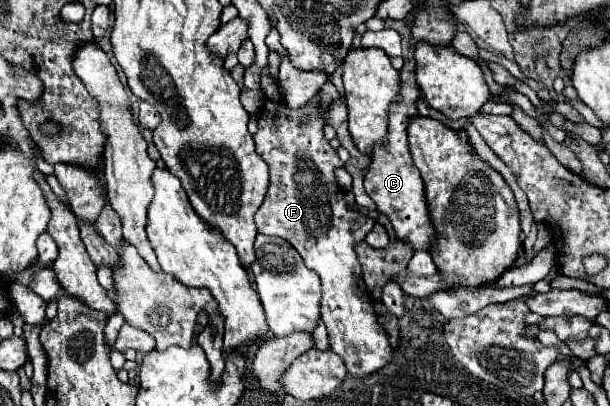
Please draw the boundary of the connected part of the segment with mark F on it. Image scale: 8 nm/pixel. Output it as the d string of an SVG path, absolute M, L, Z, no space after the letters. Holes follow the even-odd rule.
M320 97L310 99L302 109L292 111L284 103L266 99L258 133L254 135L256 153L270 167L270 187L254 221L258 233L282 237L302 255L308 269L316 271L322 281L322 321L328 329L330 349L342 357L346 369L354 377L366 377L394 359L386 329L378 323L374 301L362 279L362 265L356 255L356 245L372 231L374 219L346 207L344 191L336 185L334 169L344 163L322 135L326 121L318 109ZM310 115L310 123L302 125L300 117Z

